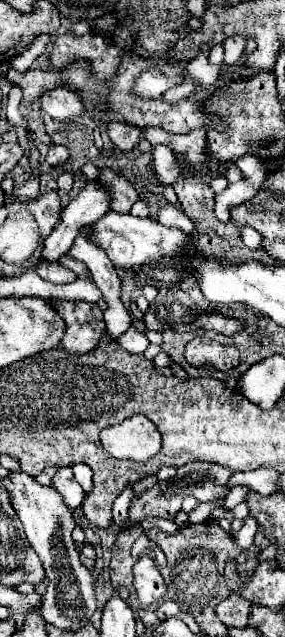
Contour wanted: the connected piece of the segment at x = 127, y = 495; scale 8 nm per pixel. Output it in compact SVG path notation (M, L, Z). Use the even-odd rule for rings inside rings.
M127 486L113 502L112 505L113 522L116 525L122 525L119 526L121 528L126 528L130 526L130 522L128 519L128 510L130 500L132 499L132 497L133 497L133 488L132 486Z

